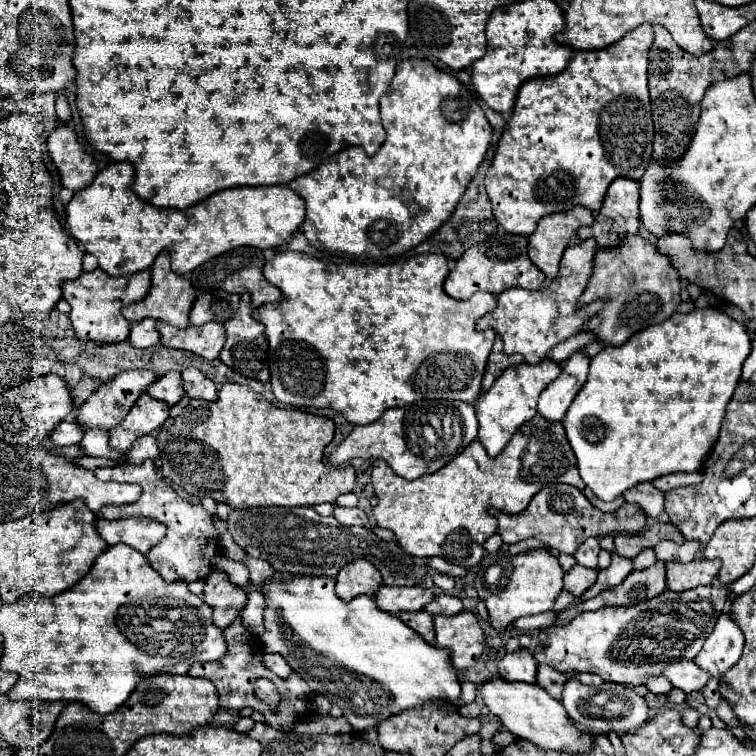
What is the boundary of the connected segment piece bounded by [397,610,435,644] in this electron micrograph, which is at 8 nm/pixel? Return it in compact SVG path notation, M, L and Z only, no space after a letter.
M425 610L419 612L403 612L397 614L409 628L413 628L425 642L433 644L435 642L435 630L433 630L433 616L427 614Z

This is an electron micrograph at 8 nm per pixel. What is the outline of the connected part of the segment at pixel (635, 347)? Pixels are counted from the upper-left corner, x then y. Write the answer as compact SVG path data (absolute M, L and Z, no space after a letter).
M697 308L689 314L679 314L675 312L669 320L661 322L661 324L653 324L647 326L645 330L633 334L623 346L613 348L607 346L603 348L589 366L589 376L587 382L583 384L583 388L579 390L577 398L573 400L573 406L567 410L567 416L563 420L565 432L567 432L567 440L575 452L577 458L577 466L579 466L579 474L583 478L583 482L593 490L595 496L599 496L601 500L615 500L617 496L621 496L625 490L641 484L641 482L651 482L653 478L659 478L663 474L673 474L673 472L695 472L709 456L709 452L713 450L711 446L717 442L719 438L719 430L721 430L721 420L725 416L725 408L739 384L739 376L741 376L741 366L745 362L745 358L751 352L751 340L747 336L747 330L741 322L729 318L725 312L715 310L715 308Z

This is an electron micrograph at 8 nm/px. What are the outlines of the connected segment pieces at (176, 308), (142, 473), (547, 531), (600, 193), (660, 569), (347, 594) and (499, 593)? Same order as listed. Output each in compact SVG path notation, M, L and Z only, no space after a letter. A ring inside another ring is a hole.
M163 250L151 266L151 290L149 290L149 294L145 296L145 300L125 306L121 310L121 314L131 322L143 320L143 318L153 318L153 320L161 320L161 322L167 322L167 324L177 326L177 328L187 328L189 326L189 310L191 310L193 302L195 302L195 288L191 286L189 280L185 280L183 276L175 274L169 268L169 252Z
M153 460L143 462L141 466L123 462L113 468L95 468L93 474L107 482L137 482L143 488L143 494L139 500L129 504L129 512L101 512L99 516L103 518L129 518L129 516L147 516L153 520L159 520L167 526L165 538L153 546L147 552L147 562L151 568L155 568L165 582L197 582L197 580L207 580L211 572L217 570L215 566L215 554L221 552L219 546L219 532L215 528L215 516L207 512L201 504L191 504L189 500L181 498L169 484L165 484L157 472Z
M569 484L541 488L521 514L511 516L511 514L503 514L495 508L489 508L488 512L497 518L497 522L499 522L497 532L505 544L515 544L515 542L521 542L527 538L537 538L561 554L573 554L591 536L601 538L607 534L609 536L611 534L639 534L639 532L643 532L645 522L647 522L647 516L643 514L643 510L637 504L625 502L619 508L619 512L605 514L605 512L597 510L585 498L583 492L579 492L577 488L573 488ZM617 514L619 514L619 520L617 520Z
M641 24L639 28L631 30L627 36L623 36L619 42L615 42L609 48L595 50L595 52L577 52L561 74L557 74L553 78L533 78L533 80L527 80L521 86L515 108L513 108L513 114L511 114L511 118L509 118L505 130L503 130L503 136L497 144L495 158L493 158L491 168L485 176L485 190L487 190L487 196L489 196L491 208L493 208L493 216L499 222L499 226L505 228L505 232L529 236L529 234L535 232L535 226L543 216L555 214L555 212L567 212L573 206L583 206L583 208L589 208L591 212L597 212L603 204L603 198L605 198L605 192L607 192L609 184L615 178L625 176L625 178L631 178L631 180L641 180L641 176L643 176L643 172L645 172L645 168L651 160L651 152L653 152L653 148L651 148L653 120L651 120L651 104L649 104L649 90L647 90L647 56L649 56L651 44L653 44L653 26L651 24Z
M655 562L651 568L641 572L631 572L619 586L611 590L603 590L597 598L585 604L571 604L563 612L559 612L557 624L567 624L575 614L583 610L599 610L603 606L631 606L635 602L645 602L655 598L657 594L665 592L665 564Z
M355 560L337 574L337 594L339 598L345 598L345 602L361 594L373 596L381 584L379 570L365 560Z
M499 550L495 554L485 554L481 560L481 570L475 580L475 590L489 610L489 624L497 632L505 632L521 616L531 616L539 612L553 610L553 602L563 590L563 570L557 556L547 550L535 550L527 554L509 554Z

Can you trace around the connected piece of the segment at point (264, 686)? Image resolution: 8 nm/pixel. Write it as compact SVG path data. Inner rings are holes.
M265 678L255 680L253 694L255 694L261 702L265 702L273 712L277 712L277 710L279 710L281 696L279 696L279 692L277 692L277 688L275 688L275 684L273 684L271 680L265 680Z

